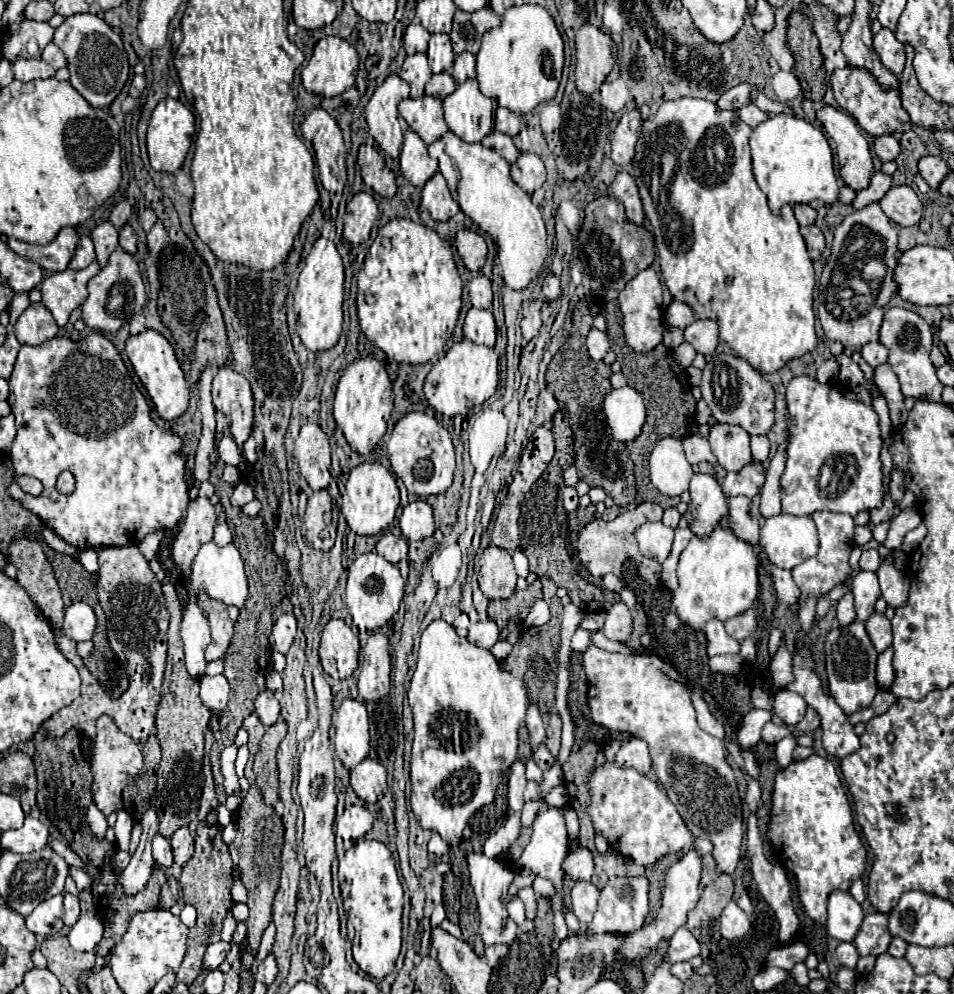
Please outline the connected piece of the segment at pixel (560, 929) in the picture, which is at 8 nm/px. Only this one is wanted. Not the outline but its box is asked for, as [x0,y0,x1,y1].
[554,911,568,939]

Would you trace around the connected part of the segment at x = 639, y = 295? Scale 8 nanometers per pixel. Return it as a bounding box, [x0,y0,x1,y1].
[618,267,666,353]

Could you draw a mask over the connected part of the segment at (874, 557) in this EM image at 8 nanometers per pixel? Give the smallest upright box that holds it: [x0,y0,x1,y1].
[860,547,880,571]

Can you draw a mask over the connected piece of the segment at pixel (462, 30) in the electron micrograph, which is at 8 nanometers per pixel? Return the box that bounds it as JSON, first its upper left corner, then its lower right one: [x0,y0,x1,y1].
[450,7,500,55]

